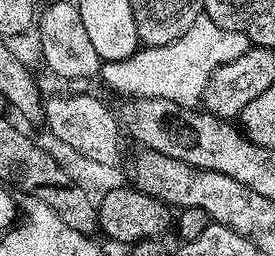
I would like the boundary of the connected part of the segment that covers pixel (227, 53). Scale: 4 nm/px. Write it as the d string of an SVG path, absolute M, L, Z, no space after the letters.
M198 17L186 33L175 43L167 43L163 47L138 48L123 61L107 61L100 67L99 77L105 80L109 89L122 93L122 98L136 99L150 97L165 99L176 105L193 107L198 104L199 97L189 93L189 69L197 83L204 82L210 73L214 73L223 63L231 63L231 59L239 59L251 48L251 42L235 31L227 31L219 27L210 17Z

